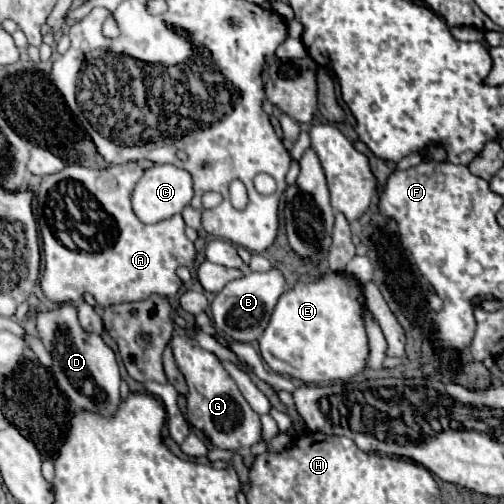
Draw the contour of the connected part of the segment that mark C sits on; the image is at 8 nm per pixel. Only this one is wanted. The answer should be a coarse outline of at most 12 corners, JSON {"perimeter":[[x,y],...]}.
{"perimeter":[[172,164],[144,170],[134,214],[156,224],[190,204],[190,172]]}

